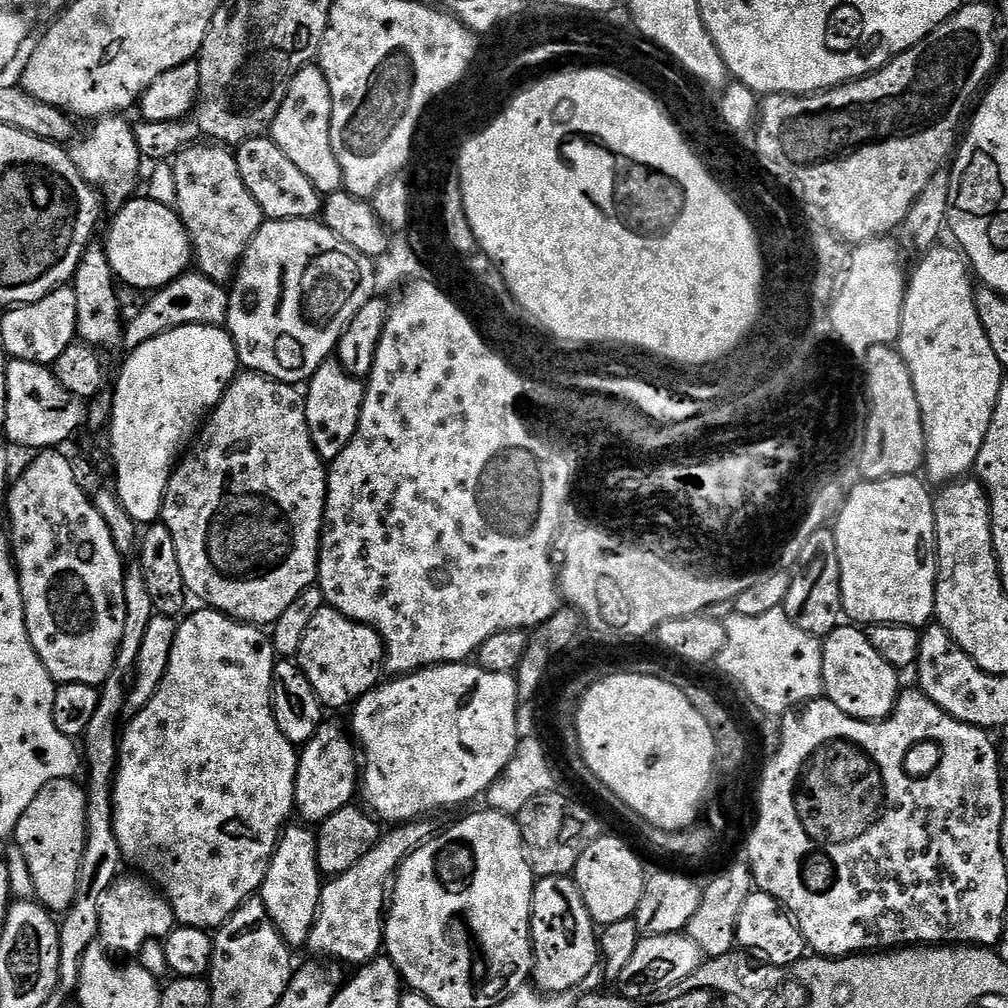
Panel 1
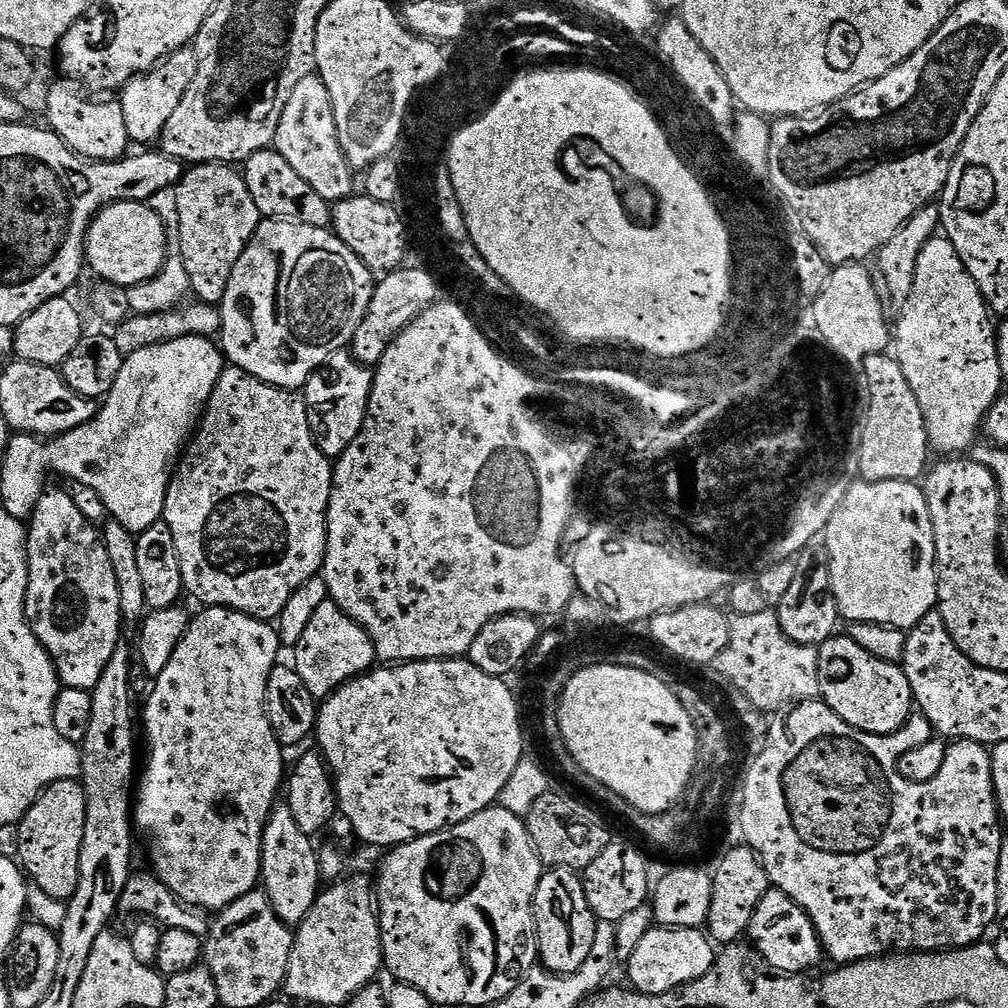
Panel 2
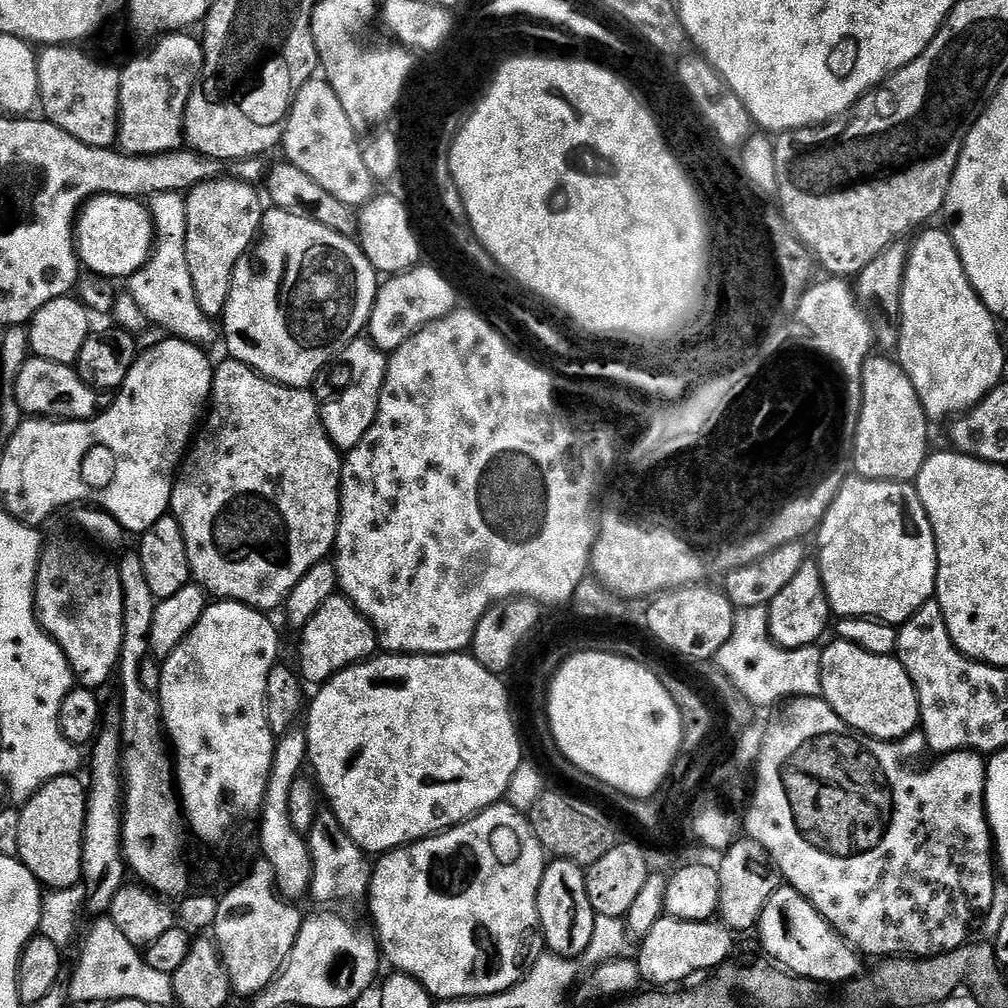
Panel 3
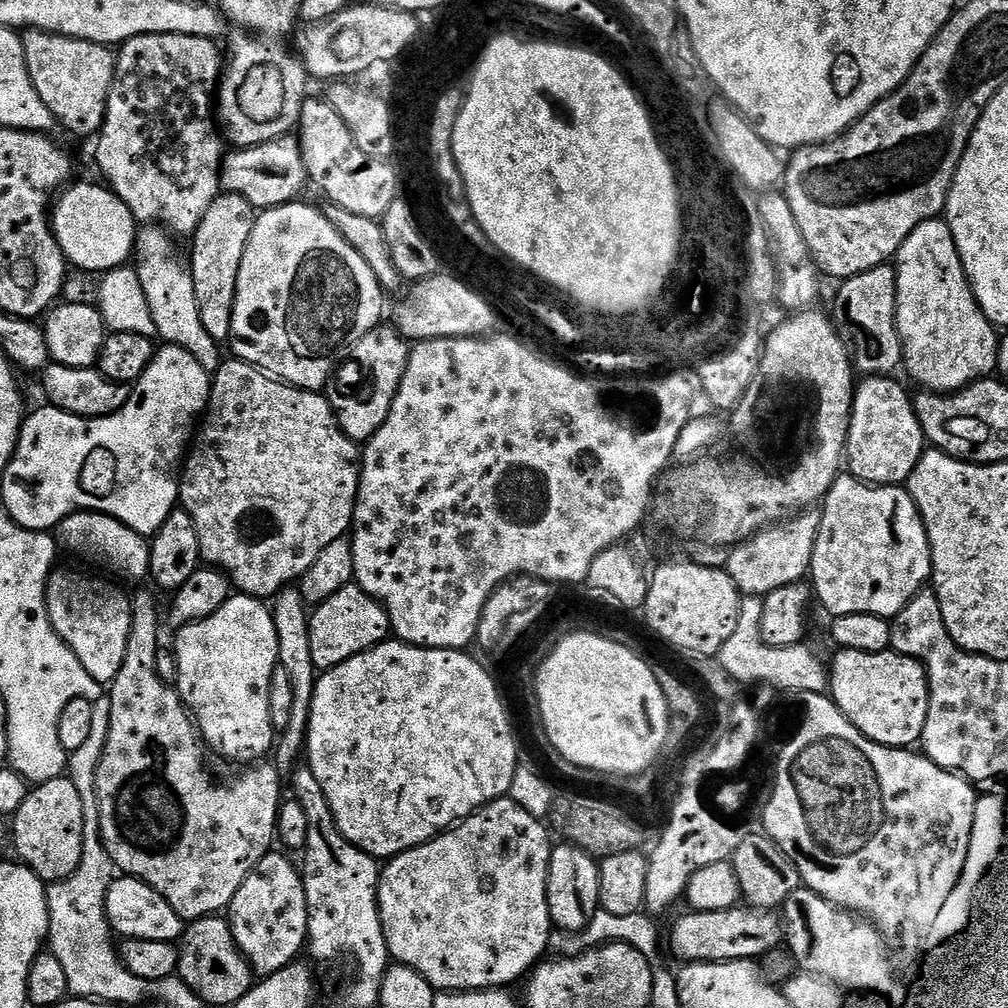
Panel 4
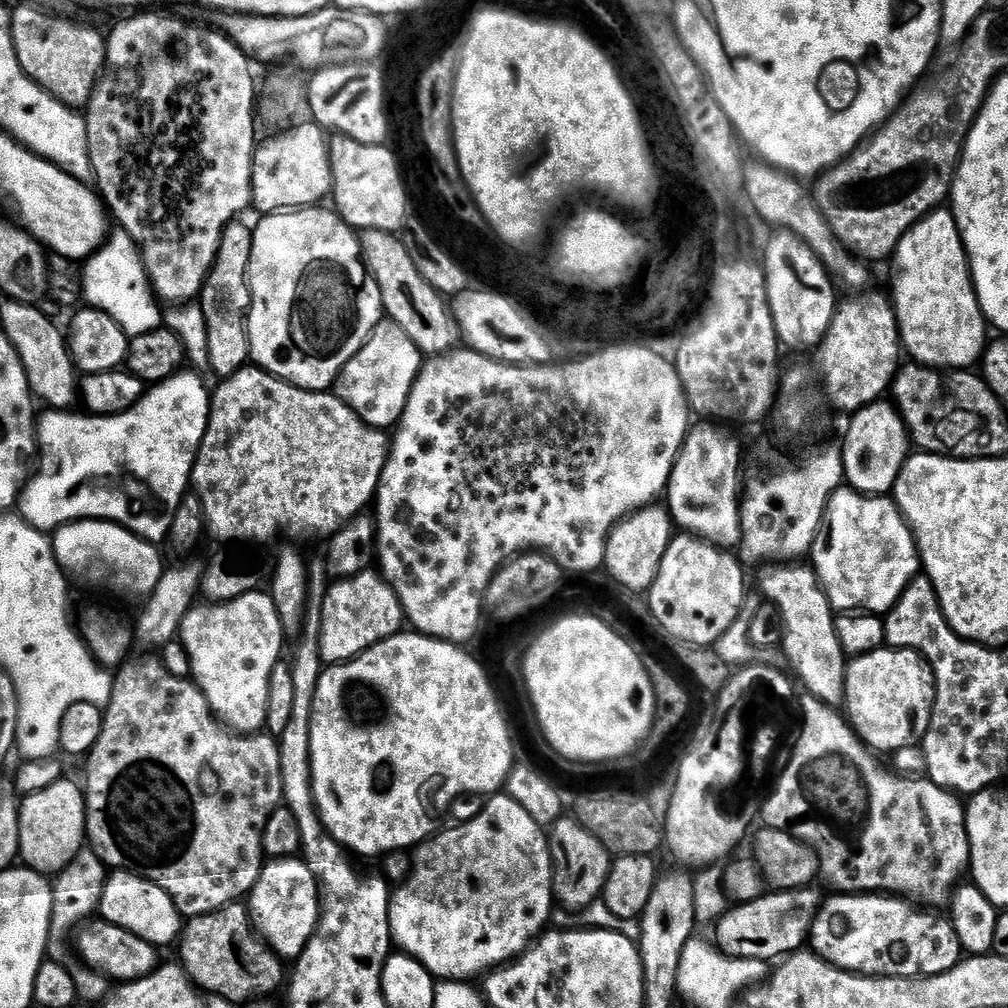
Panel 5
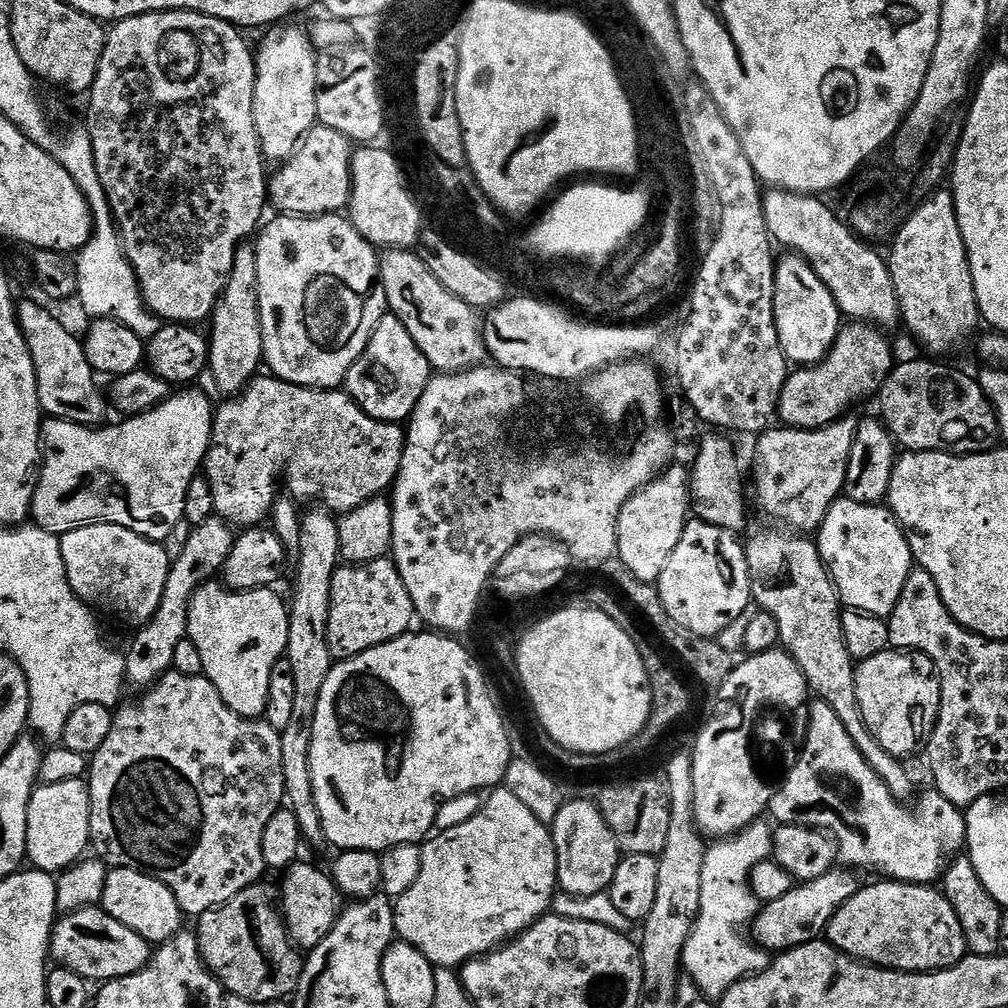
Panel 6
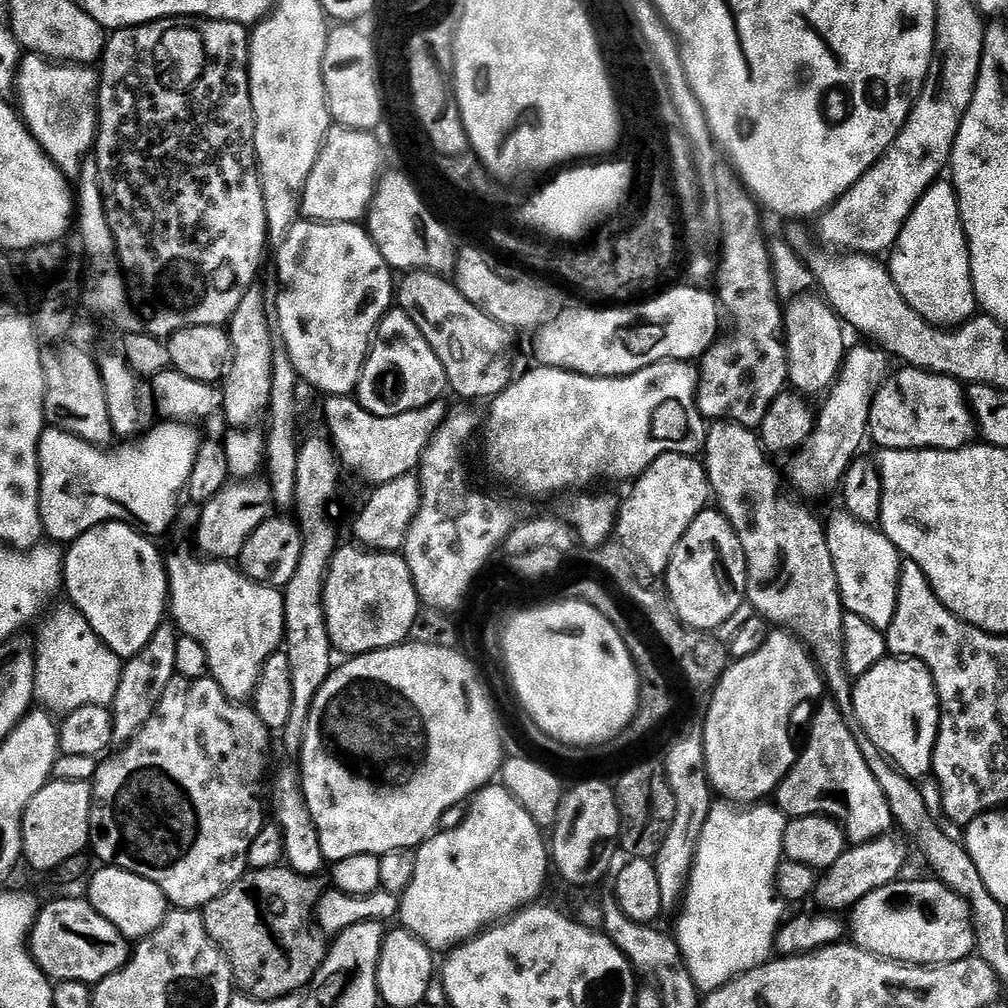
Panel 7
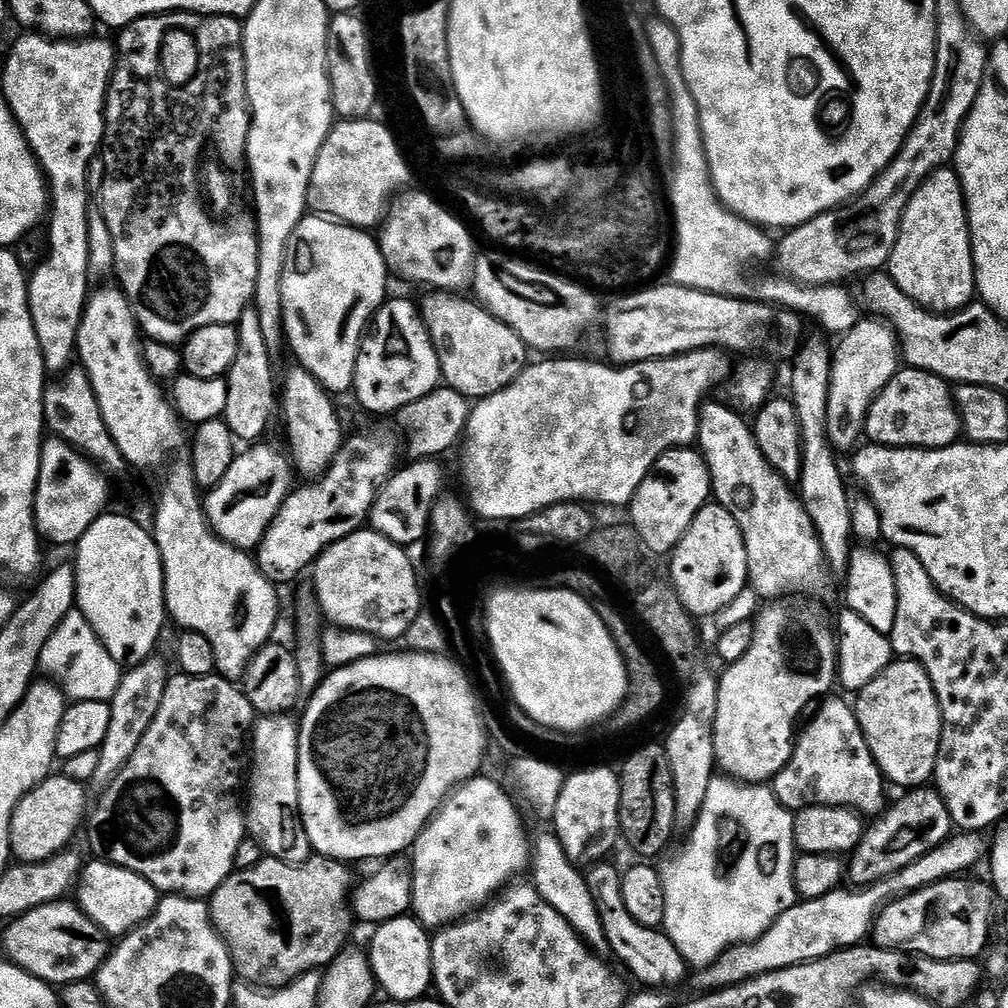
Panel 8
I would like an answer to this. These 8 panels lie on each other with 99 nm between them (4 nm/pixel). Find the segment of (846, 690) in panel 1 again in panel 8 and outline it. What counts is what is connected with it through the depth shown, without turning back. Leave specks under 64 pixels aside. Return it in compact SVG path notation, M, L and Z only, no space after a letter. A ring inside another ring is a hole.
M907 658L893 659L892 664L886 666L886 670L882 670L882 674L878 674L878 678L874 678L870 681L865 688L859 689L857 696L860 697L858 697L857 700L854 700L854 711L858 718L858 722L860 723L860 729L864 731L864 737L868 743L868 749L871 750L872 756L876 760L876 765L880 768L885 781L892 783L893 780L893 782L900 788L912 788L908 790L916 790L916 787L918 787L919 784L924 784L927 780L929 783L936 774L936 755L940 749L940 730L942 727L942 721L940 718L940 703L938 702L936 691L934 690L934 686L930 682L930 678L926 674L924 667L920 665L917 660L910 660Z

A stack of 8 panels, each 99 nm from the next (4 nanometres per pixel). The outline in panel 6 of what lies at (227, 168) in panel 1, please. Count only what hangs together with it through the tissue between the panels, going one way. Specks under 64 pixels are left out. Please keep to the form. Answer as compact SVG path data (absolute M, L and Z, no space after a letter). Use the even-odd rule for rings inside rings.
M251 243L240 245L234 258L234 270L226 282L220 301L210 317L212 334L208 345L208 365L212 380L225 397L239 396L257 379L264 360L264 339L258 306L258 262L256 249ZM257 371L257 372L256 372Z

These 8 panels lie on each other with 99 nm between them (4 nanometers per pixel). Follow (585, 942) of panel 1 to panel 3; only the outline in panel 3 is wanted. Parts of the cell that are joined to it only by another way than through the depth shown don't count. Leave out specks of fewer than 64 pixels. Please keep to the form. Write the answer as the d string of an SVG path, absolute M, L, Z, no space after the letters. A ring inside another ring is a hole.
M556 858L545 867L542 886L538 890L538 914L547 951L573 958L583 957L587 953L594 938L597 914L594 906L590 906L588 878L581 865Z

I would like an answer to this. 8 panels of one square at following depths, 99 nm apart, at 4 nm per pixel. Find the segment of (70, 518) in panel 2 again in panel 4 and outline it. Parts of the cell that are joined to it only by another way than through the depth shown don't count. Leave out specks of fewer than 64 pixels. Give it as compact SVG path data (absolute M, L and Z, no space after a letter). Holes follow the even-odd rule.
M53 571L48 580L48 613L54 630L74 650L78 662L86 666L86 674L102 686L111 685L122 670L126 658L126 642L130 642L132 601L129 593L115 588L108 580L87 576L84 572Z

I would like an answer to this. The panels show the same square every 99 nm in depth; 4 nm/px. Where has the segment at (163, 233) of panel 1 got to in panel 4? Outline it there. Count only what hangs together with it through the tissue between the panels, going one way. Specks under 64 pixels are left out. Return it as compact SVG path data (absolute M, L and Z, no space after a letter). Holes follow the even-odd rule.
M75 184L65 187L59 193L58 199L50 212L52 232L56 236L56 241L60 244L60 249L64 252L65 261L73 269L93 274L105 274L113 268L127 265L134 256L138 222L130 214L126 202L118 199L111 187L103 186L104 188L99 188L96 184Z

